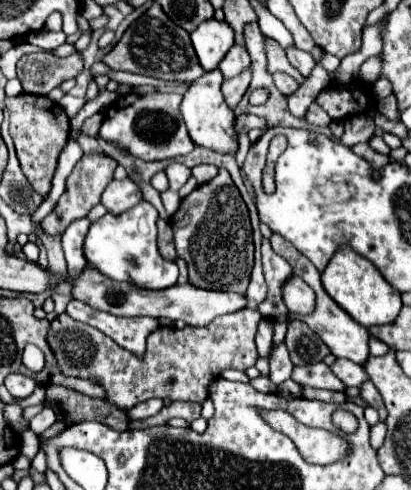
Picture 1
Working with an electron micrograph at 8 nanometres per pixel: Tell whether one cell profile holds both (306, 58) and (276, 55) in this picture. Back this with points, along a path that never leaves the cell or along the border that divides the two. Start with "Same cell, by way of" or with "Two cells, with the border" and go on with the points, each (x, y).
Two cells, with the border (285, 48), (288, 61), (290, 61), (290, 63), (305, 78)

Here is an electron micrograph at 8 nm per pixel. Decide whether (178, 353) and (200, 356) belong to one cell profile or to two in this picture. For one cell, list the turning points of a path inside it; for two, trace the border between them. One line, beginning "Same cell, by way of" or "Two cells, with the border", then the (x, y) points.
Same cell, by way of (185, 361)

